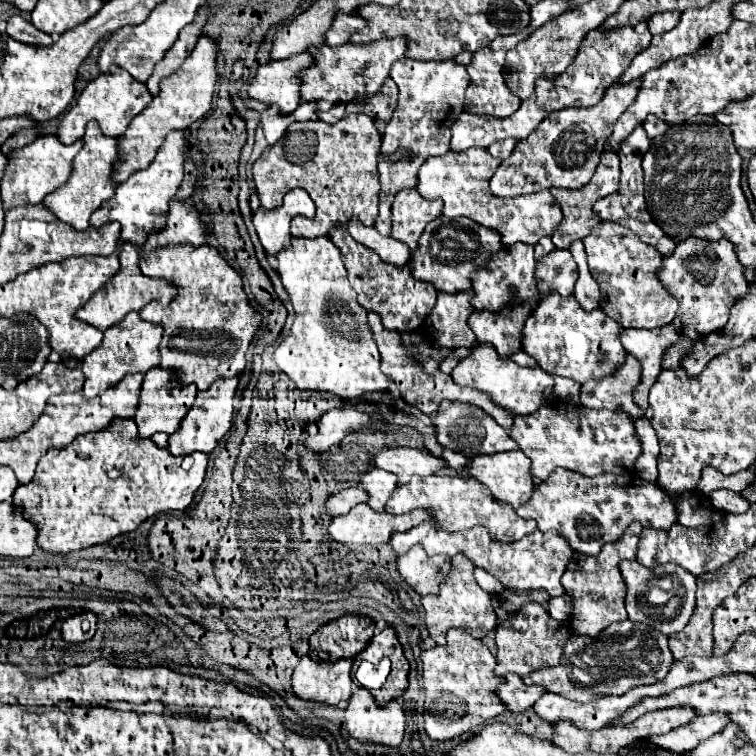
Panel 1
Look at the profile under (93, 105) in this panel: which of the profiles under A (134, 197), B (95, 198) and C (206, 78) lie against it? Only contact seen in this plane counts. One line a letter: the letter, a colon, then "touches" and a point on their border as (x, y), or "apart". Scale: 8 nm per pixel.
A: apart
B: touches (100, 129)
C: touches (133, 117)

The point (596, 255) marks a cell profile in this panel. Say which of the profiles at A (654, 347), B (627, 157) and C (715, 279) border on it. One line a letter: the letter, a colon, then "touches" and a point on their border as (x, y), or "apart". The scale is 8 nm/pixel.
A: touches (648, 328)
B: touches (634, 234)
C: touches (667, 290)

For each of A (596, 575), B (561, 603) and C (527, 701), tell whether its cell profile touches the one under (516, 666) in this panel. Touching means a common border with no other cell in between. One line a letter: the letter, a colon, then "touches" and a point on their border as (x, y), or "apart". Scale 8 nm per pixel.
A: touches (570, 628)
B: touches (554, 617)
C: touches (515, 673)

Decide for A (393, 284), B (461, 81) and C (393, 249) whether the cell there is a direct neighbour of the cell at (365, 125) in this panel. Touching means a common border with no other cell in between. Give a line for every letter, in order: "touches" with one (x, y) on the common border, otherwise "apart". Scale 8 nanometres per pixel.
A: touches (336, 227)
B: touches (379, 179)
C: touches (359, 221)

